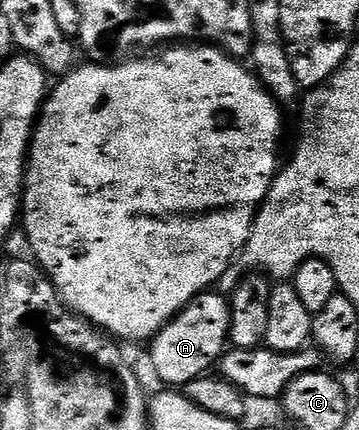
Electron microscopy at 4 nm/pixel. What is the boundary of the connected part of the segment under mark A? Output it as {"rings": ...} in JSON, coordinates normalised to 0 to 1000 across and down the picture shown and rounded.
{"rings":[[[602,679],[560,681],[487,735],[471,751],[460,753],[440,772],[423,795],[421,807],[421,847],[440,879],[465,891],[476,902],[510,902],[524,891],[574,872],[591,849],[593,853],[613,840],[624,826],[638,795],[641,749],[646,744],[646,714],[641,700],[627,695]]]}

